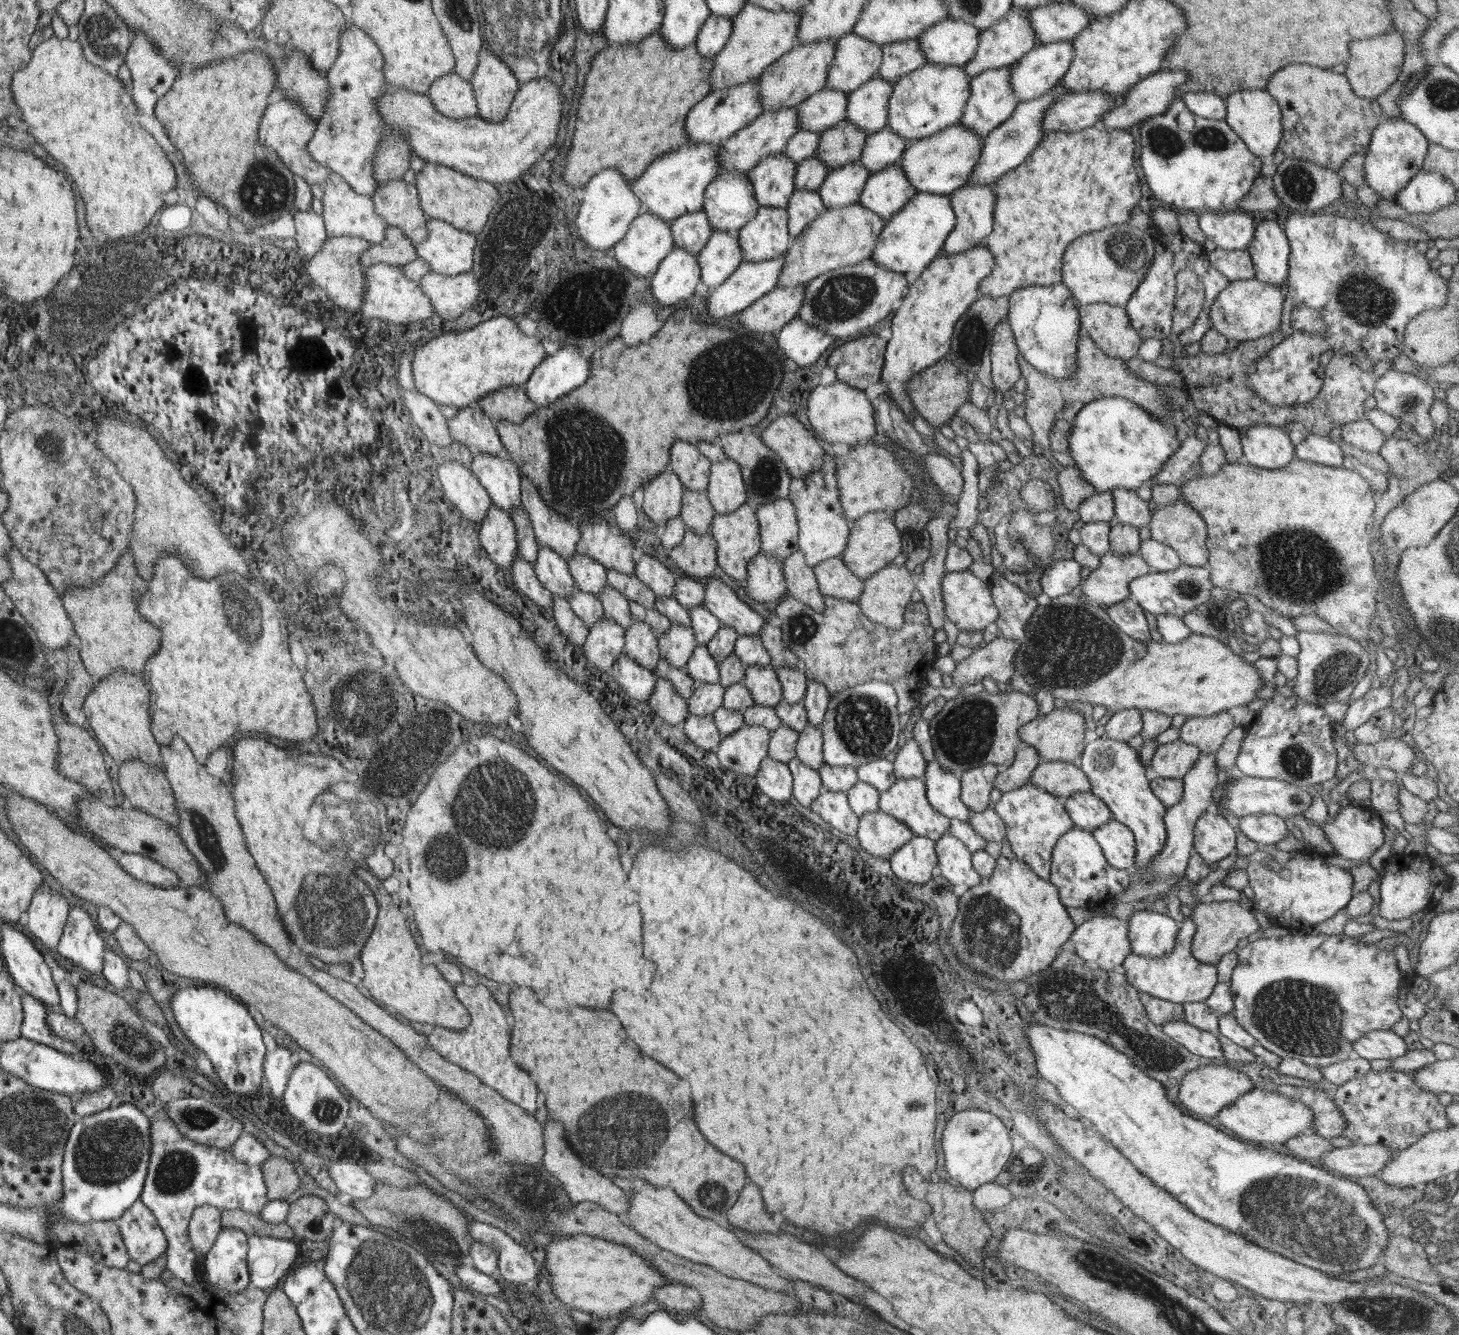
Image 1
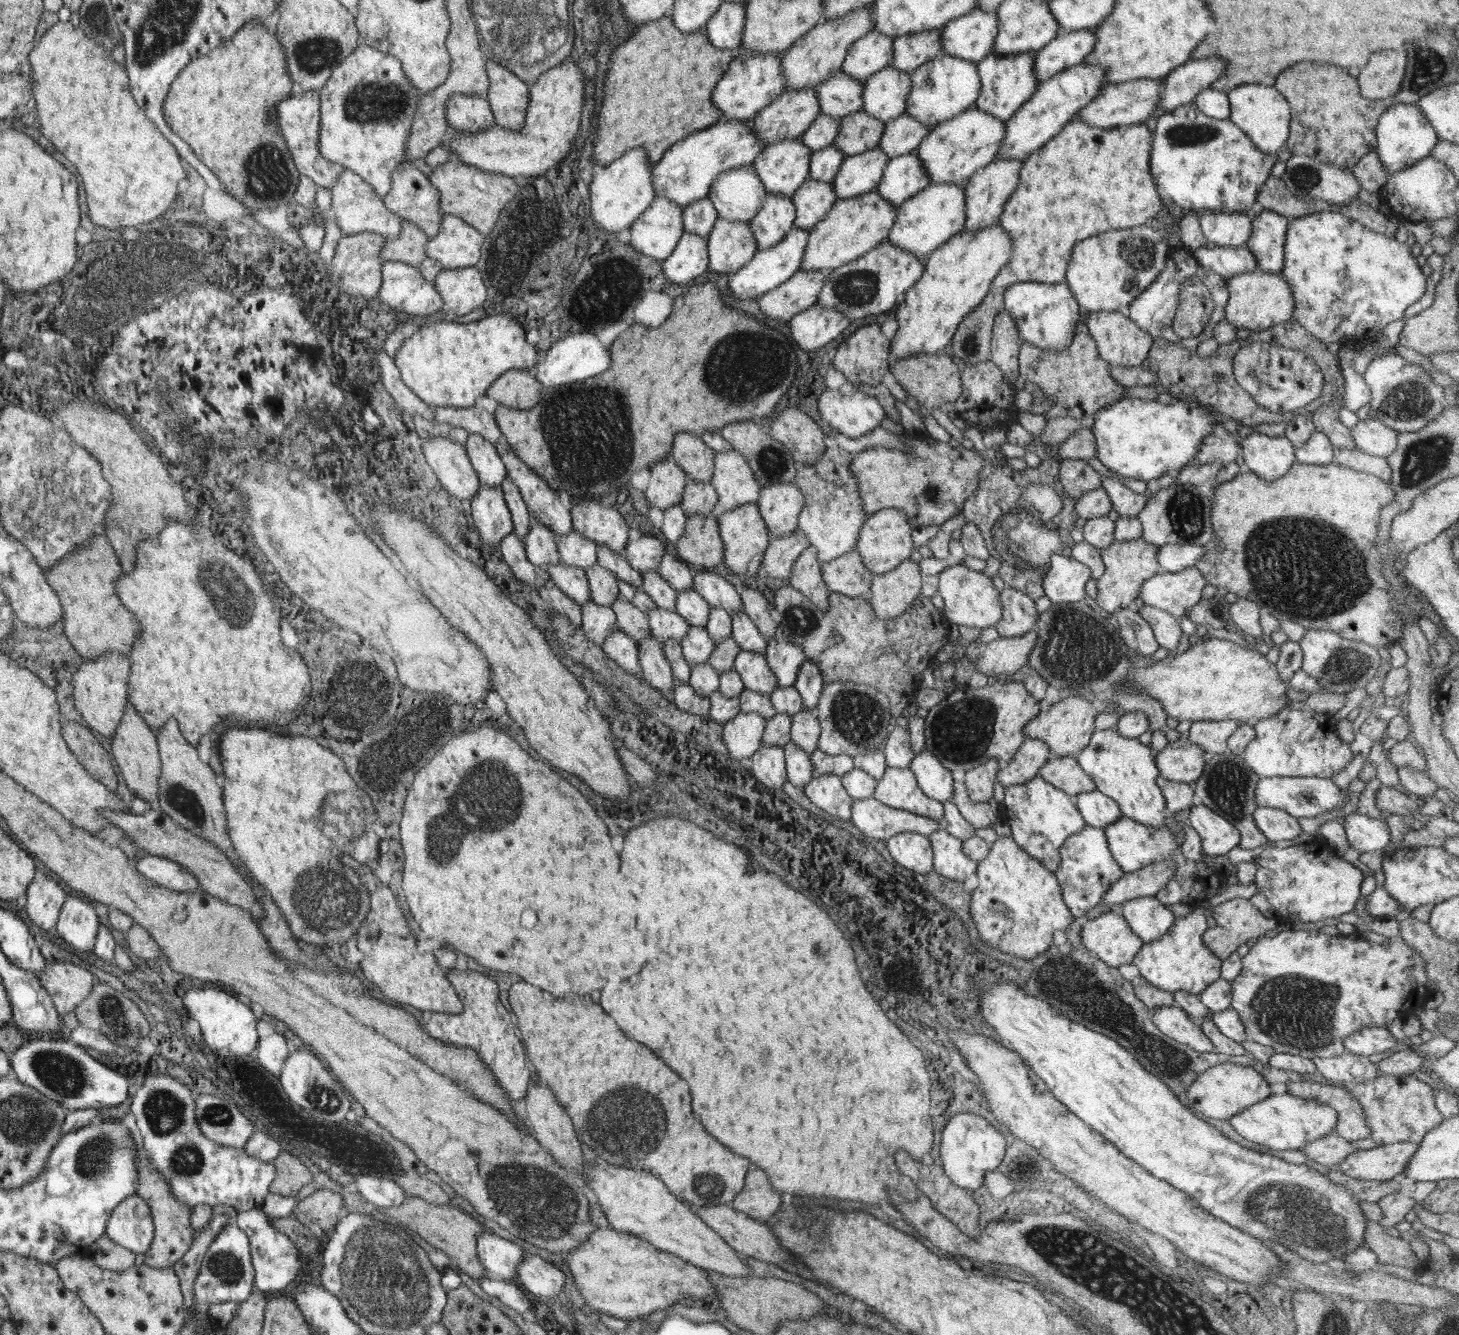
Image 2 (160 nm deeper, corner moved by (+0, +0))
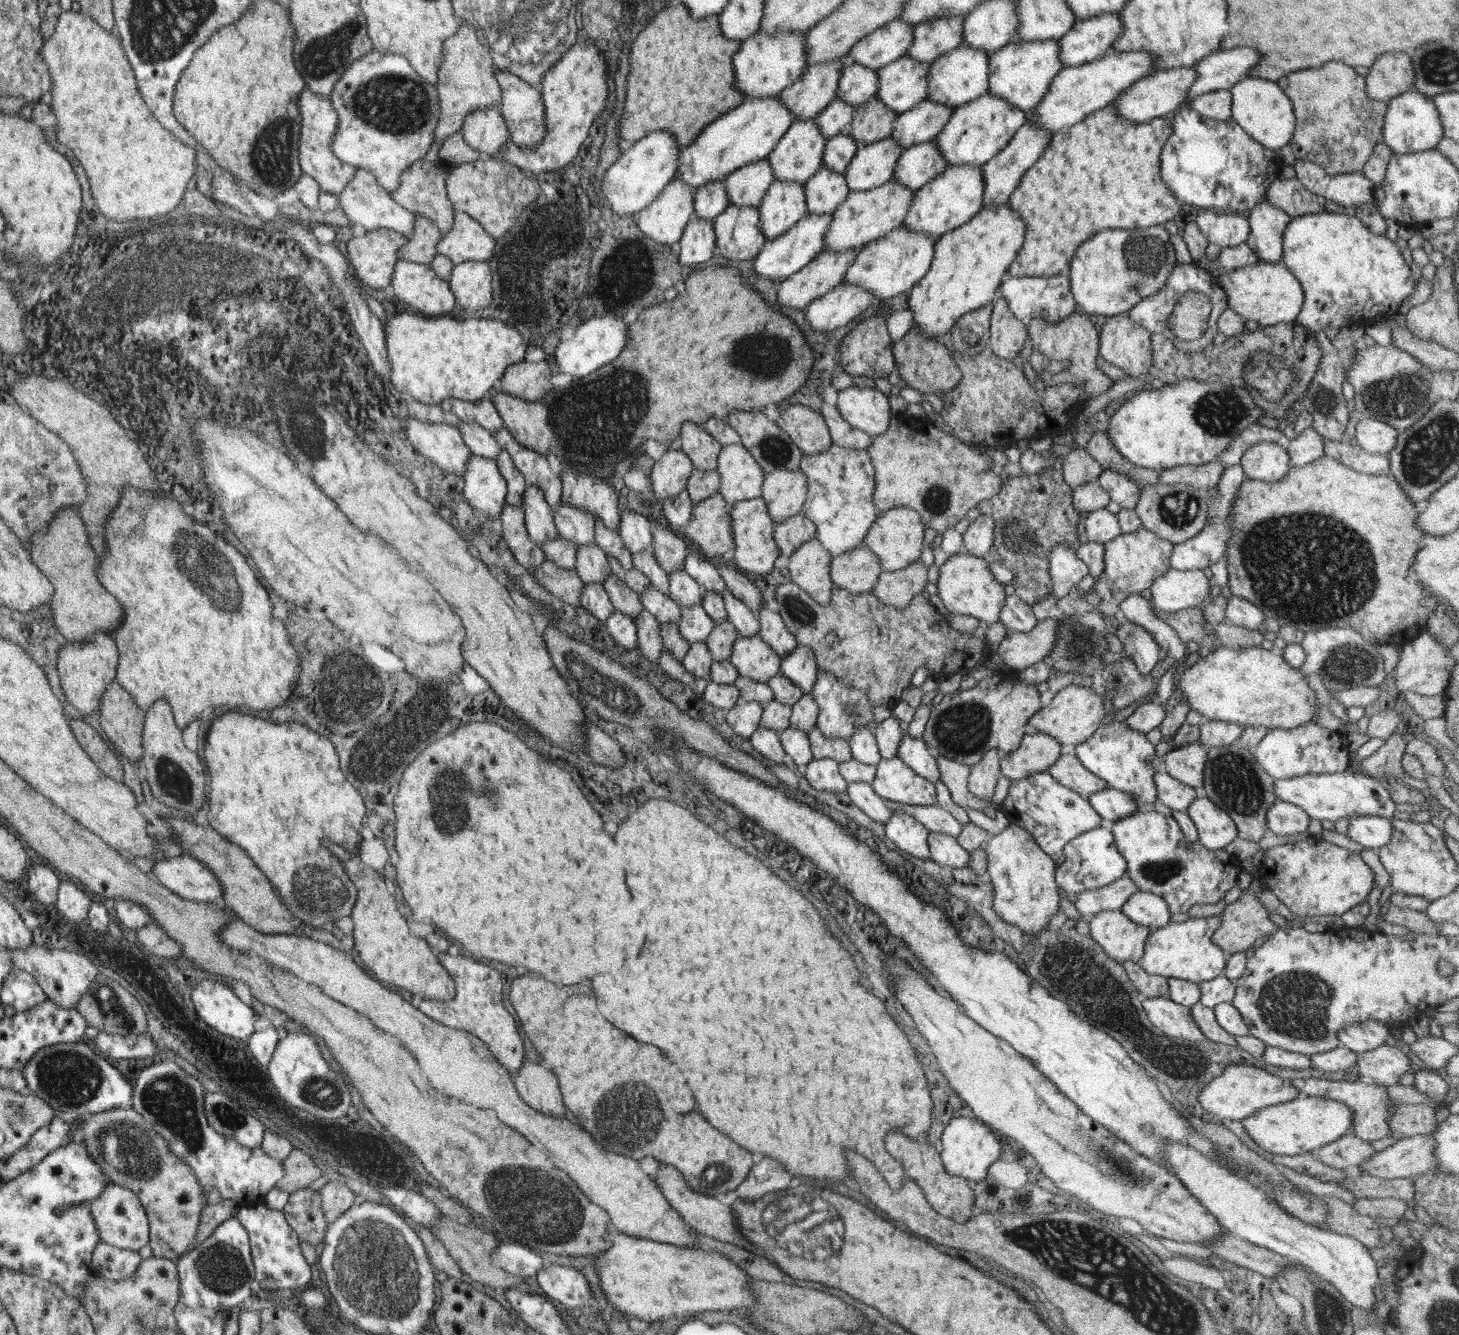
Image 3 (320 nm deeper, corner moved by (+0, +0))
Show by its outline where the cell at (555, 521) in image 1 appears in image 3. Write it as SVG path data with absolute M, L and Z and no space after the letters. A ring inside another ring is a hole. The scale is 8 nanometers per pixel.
M506 428L495 432L499 445L508 451L516 468L523 474L527 485L537 486L544 491L546 502L555 510L562 500L563 484L561 475L550 469L546 455L525 447Z

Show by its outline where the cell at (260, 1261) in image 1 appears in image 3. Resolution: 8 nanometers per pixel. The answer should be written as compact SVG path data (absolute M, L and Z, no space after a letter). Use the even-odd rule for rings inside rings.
M261 1203L252 1207L239 1206L235 1217L250 1234L251 1259L254 1260L260 1290L269 1292L288 1288L302 1291L316 1283L315 1270L306 1263L300 1238L288 1224L283 1211L268 1208L265 1203Z

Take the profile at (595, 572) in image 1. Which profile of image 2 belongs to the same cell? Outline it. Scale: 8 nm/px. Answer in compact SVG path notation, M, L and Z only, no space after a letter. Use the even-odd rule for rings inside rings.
M575 530L564 536L557 536L556 542L557 552L564 564L586 570L597 563L599 546Z

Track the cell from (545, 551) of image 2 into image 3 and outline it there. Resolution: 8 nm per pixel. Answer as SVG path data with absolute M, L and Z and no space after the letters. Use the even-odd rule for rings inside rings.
M528 485L522 499L522 509L525 511L525 526L530 540L542 546L546 540L554 540L558 536L553 508L546 502L543 490L537 486Z

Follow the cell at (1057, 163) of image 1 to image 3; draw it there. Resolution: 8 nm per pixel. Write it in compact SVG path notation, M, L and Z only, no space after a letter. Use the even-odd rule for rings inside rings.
M1112 105L1096 110L1074 126L1054 133L1042 156L1024 173L1008 202L1025 222L1025 239L1008 269L1010 276L1068 275L1075 250L1082 242L1106 228L1148 229L1171 224L1172 218L1182 210L1182 204L1161 178L1160 155L1171 134L1170 120L1160 117L1148 123L1128 122L1118 116Z

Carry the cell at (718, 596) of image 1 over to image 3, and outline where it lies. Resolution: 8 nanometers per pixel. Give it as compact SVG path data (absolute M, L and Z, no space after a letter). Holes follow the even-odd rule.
M694 548L689 549L683 569L694 578L704 592L716 592L721 595L727 589L717 567Z

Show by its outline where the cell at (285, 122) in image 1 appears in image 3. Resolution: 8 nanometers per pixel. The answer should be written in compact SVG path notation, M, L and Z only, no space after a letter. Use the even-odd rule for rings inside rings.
M308 89L304 90L304 98L300 98L300 106L304 106L303 138L300 141L300 162L303 169L313 178L323 192L340 194L352 178L356 177L358 168L340 160L333 151L333 137L339 128L339 114L333 106L329 95L321 95Z

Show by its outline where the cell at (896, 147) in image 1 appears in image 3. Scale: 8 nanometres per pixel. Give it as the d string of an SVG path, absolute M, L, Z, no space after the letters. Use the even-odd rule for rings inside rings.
M924 99L896 118L891 136L904 149L934 141L950 121L952 112L944 103Z

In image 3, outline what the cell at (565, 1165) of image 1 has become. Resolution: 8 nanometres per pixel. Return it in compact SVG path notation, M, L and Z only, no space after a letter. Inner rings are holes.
M523 1058L521 1067L514 1082L523 1101L545 1115L565 1119L566 1110L558 1090L556 1074L550 1068L544 1068L526 1058Z

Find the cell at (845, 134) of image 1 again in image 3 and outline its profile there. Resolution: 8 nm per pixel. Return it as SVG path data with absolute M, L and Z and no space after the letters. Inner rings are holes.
M875 97L855 109L849 134L857 140L859 146L888 138L892 135L898 116Z

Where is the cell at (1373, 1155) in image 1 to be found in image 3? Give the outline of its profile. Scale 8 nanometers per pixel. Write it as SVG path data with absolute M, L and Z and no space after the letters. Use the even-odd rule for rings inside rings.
M1417 1134L1400 1139L1359 1165L1362 1171L1381 1179L1408 1178L1437 1168L1433 1134Z

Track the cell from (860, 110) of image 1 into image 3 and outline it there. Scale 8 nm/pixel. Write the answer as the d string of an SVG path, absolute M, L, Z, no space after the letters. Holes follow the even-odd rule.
M903 57L881 67L876 98L900 115L912 110L928 95L929 64Z

